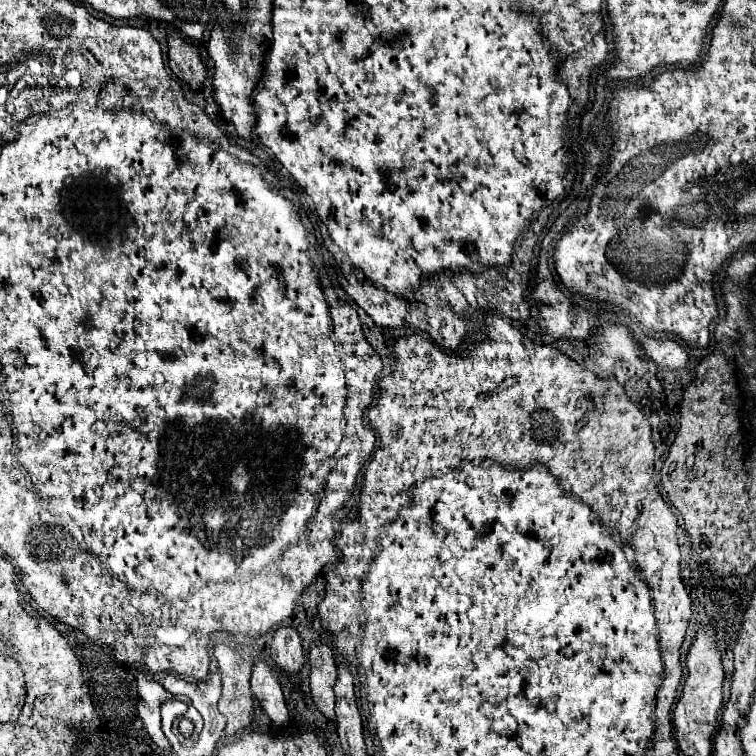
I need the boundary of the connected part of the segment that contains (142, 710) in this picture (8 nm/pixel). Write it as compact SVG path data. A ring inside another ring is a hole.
M144 673L138 675L138 695L140 695L138 715L146 725L146 733L160 749L172 749L160 727L160 705L166 699L172 699L172 695L158 681L146 677Z

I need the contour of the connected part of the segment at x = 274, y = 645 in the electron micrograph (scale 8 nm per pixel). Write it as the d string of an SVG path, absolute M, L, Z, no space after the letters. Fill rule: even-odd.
M278 627L274 631L274 639L270 643L272 659L282 669L296 673L304 665L304 651L302 651L302 639L294 627Z

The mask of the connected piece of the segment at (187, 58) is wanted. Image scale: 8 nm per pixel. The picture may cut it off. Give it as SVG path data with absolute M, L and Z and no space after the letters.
M176 33L168 35L168 65L172 73L184 79L192 89L198 89L202 85L206 67L200 61L200 51L196 45L186 43Z

